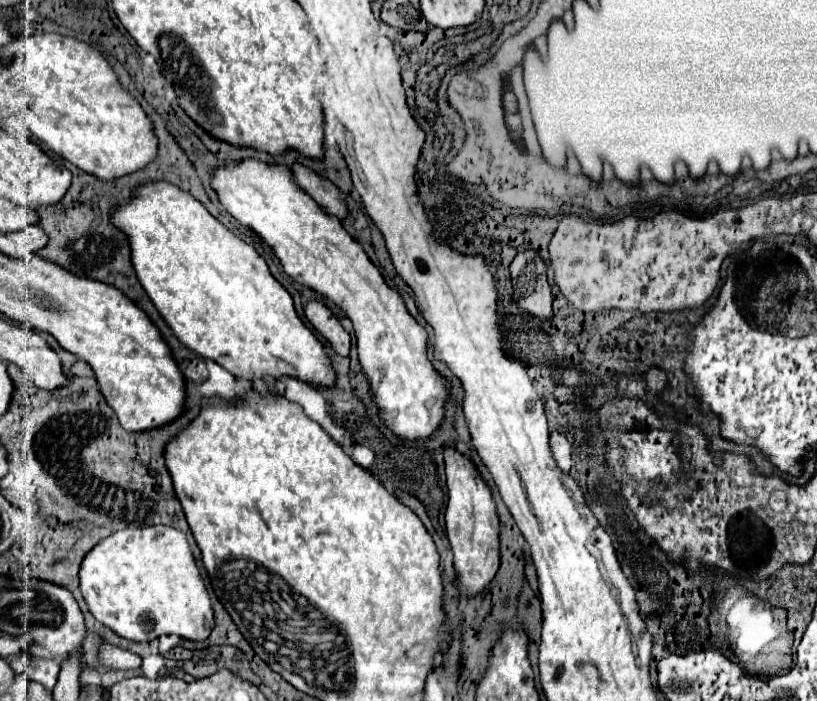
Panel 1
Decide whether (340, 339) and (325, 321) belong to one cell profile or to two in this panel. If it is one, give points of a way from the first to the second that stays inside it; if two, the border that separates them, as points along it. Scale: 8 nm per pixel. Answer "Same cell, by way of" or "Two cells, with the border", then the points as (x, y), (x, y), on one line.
Same cell, by way of (328, 333)

